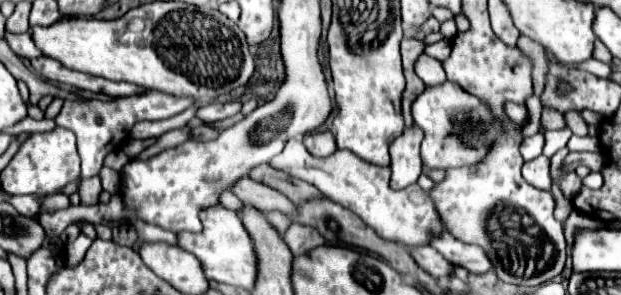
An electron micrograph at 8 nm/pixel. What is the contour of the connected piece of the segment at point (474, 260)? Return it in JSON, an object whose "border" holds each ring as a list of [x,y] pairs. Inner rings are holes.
{"border":[[[449,232],[447,236],[439,236],[439,240],[431,240],[431,246],[437,248],[437,252],[443,254],[453,266],[463,266],[473,274],[483,274],[493,268],[485,252],[479,246],[463,244],[455,240]]]}

